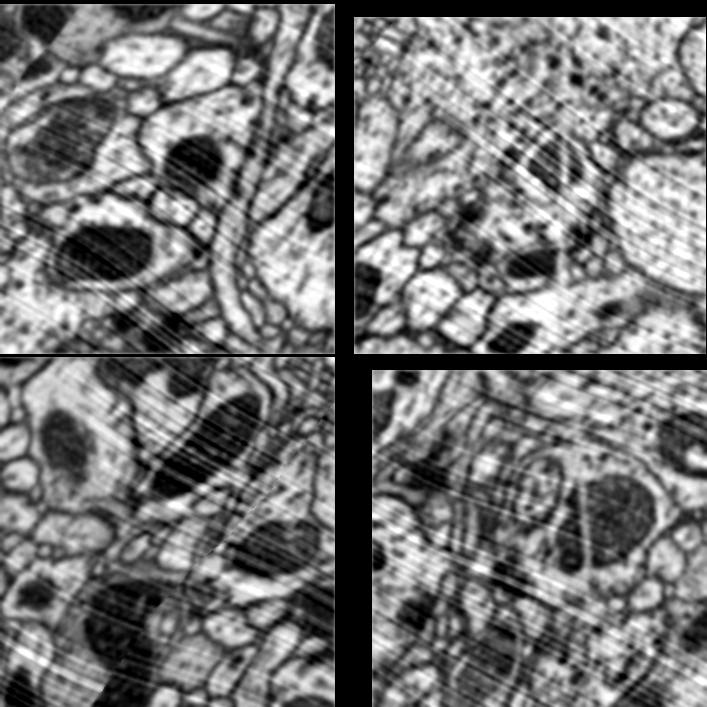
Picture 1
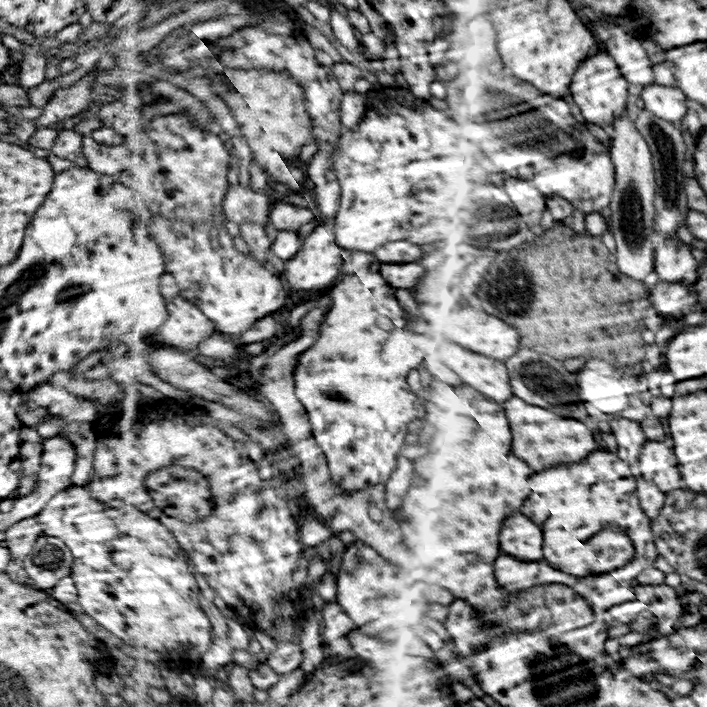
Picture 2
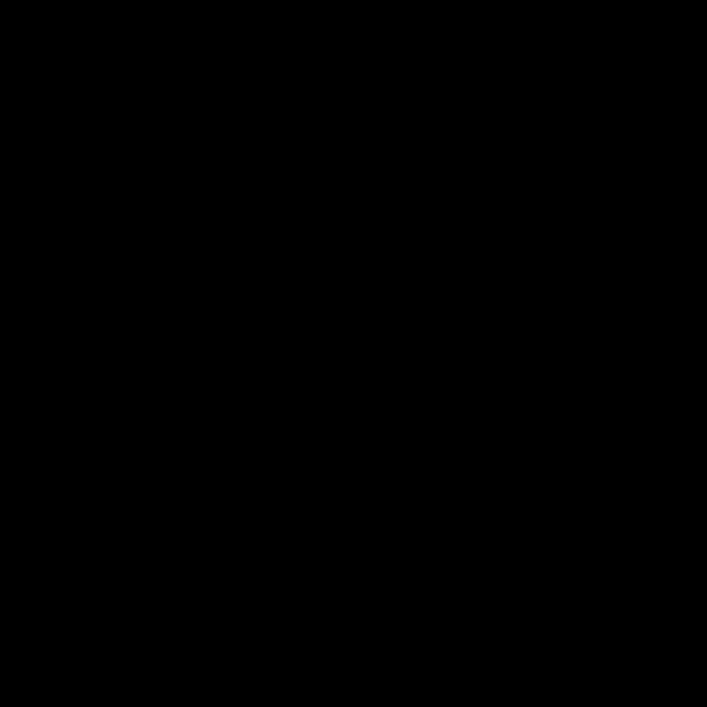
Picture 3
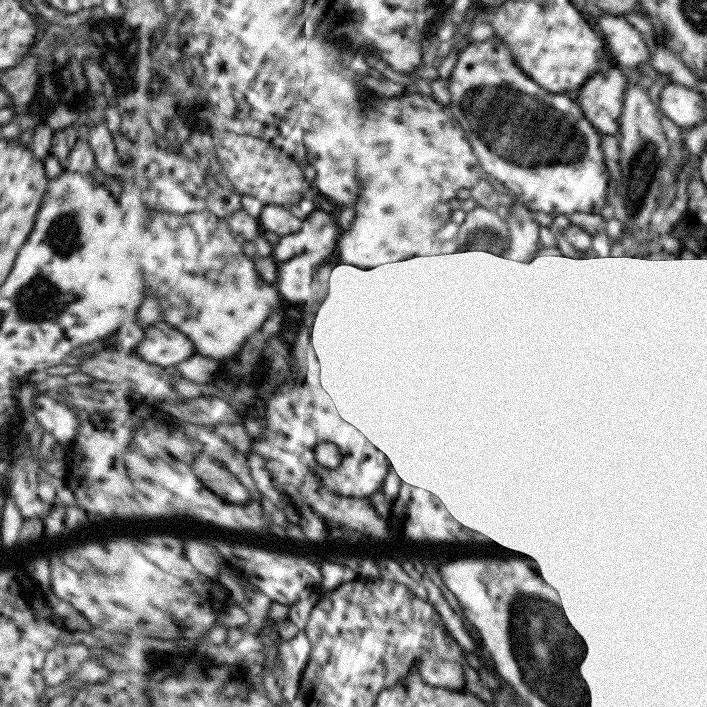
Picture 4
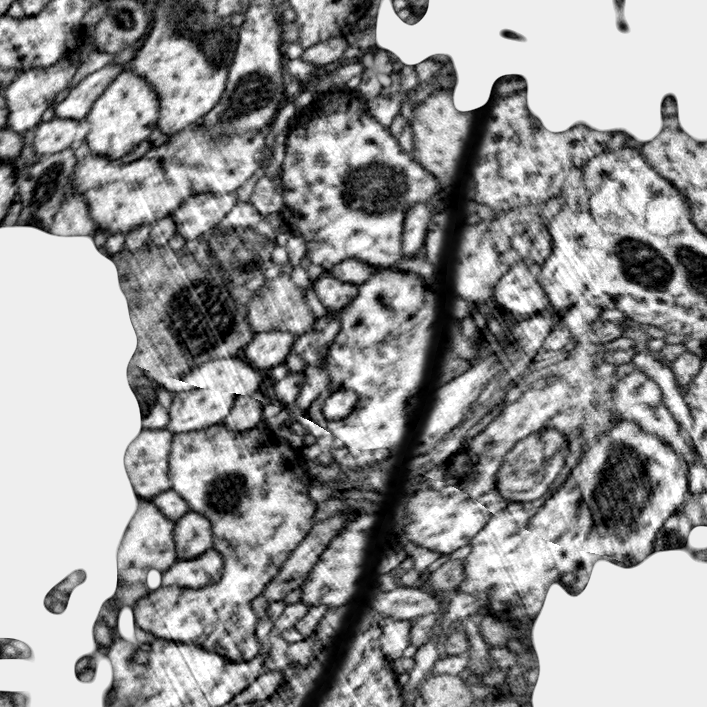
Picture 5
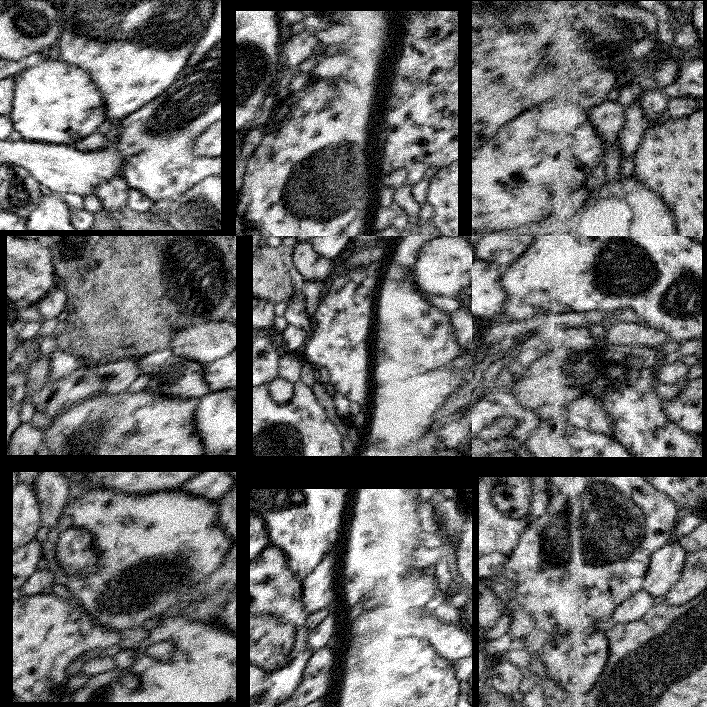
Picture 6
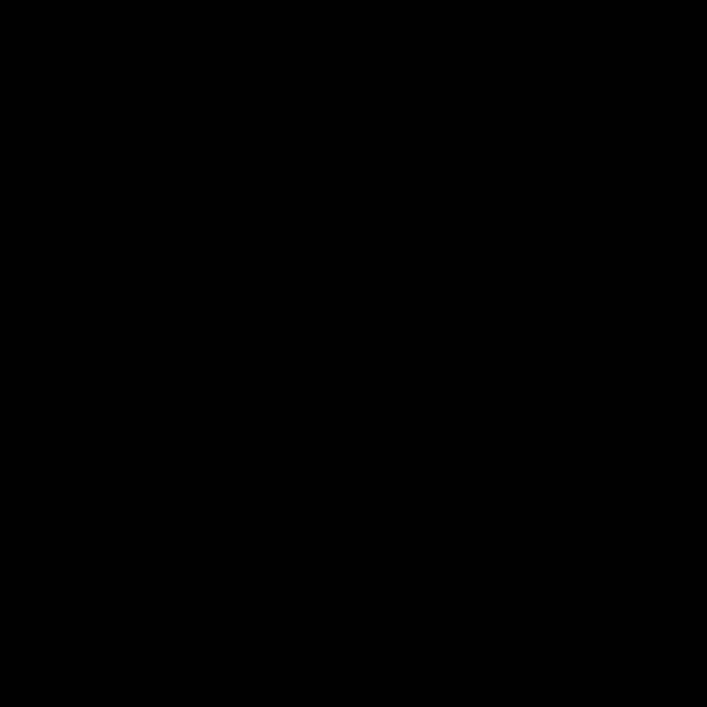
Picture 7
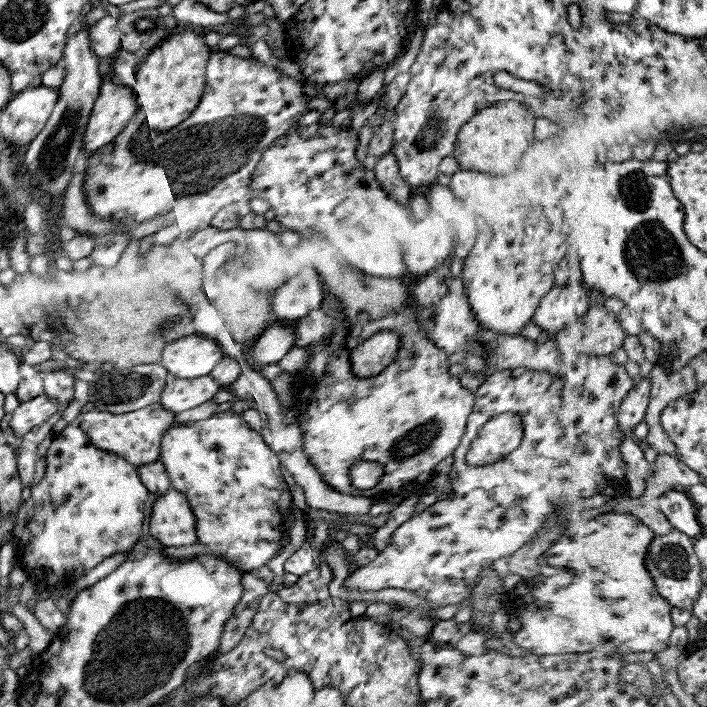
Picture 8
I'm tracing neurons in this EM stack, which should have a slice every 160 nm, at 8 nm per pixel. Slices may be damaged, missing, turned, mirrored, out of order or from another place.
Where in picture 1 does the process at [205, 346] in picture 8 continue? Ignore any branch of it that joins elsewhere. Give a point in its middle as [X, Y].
[144, 57]

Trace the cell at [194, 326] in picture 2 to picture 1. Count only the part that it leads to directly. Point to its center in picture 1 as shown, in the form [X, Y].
[462, 323]

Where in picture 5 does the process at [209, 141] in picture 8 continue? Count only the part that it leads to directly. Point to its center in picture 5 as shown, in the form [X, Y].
[125, 196]

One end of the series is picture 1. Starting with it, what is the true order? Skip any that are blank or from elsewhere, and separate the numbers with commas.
1, 6, 5, 2, 4, 8

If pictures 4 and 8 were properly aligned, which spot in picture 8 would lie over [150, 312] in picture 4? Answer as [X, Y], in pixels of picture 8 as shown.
[556, 276]

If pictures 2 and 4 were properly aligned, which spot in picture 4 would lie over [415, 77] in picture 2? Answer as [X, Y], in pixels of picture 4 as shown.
[404, 68]

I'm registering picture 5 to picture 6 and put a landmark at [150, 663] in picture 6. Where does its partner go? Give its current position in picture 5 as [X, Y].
[125, 669]

